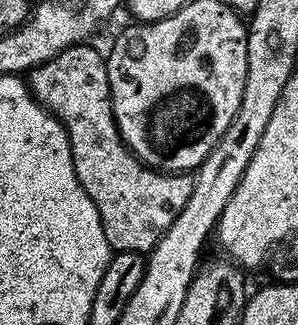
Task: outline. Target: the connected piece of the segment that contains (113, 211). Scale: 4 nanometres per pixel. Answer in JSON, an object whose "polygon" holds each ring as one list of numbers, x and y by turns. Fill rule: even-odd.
{"polygon":[[88,42,76,43,74,47,68,47,60,51,55,57,51,57,51,61,47,61,43,65,34,67,27,75,27,86,34,99,50,111,58,121,65,126,65,132,69,138,71,145,71,157,75,165,75,177,79,181,79,185,87,193,87,197,91,197,91,201,95,201,95,209,99,209,99,217,103,221,103,233,107,237,107,245,110,252,118,251,139,251,148,253,153,250,156,243,161,240,163,233,167,233,167,229,171,225,171,221,175,221,175,217,179,217,179,213,183,209,183,205,187,205,187,197,191,197,191,189,193,188,193,175,189,173,166,173,164,171,154,171,153,168,145,166,141,160,136,159,129,151,129,147,122,141,121,134,117,128,117,122,113,116,113,102,109,96,109,78,107,77,107,69,105,68,105,59,96,51,95,48,89,47]]}

